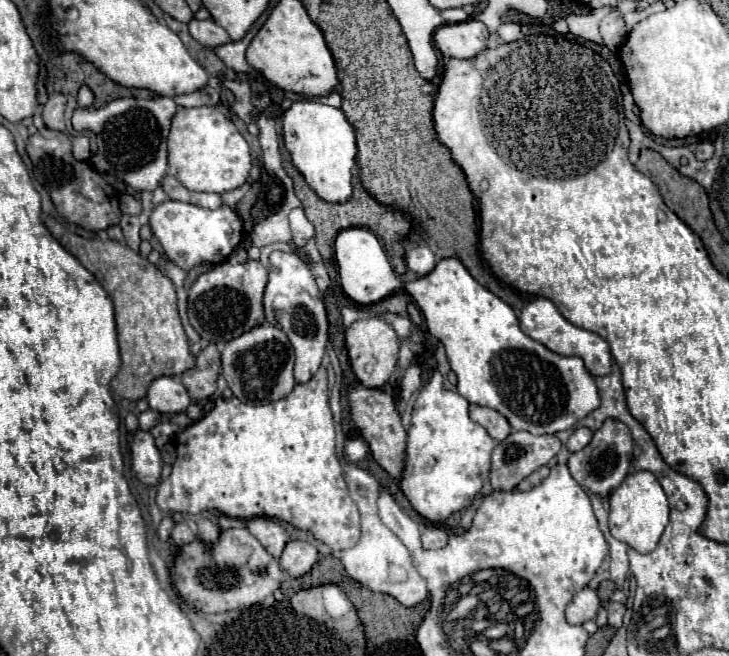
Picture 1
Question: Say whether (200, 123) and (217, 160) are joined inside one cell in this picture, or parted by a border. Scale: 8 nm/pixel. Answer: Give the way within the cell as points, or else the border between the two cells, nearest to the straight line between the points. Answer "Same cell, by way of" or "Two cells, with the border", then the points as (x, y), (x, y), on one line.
Same cell, by way of (210, 144)

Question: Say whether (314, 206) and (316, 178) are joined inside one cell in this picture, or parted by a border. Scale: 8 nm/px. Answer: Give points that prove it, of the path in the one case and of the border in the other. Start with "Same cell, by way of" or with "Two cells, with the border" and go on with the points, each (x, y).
Two cells, with the border (285, 148), (289, 151), (295, 168), (304, 176), (305, 182), (325, 202), (348, 202), (352, 198), (352, 179), (356, 173)

